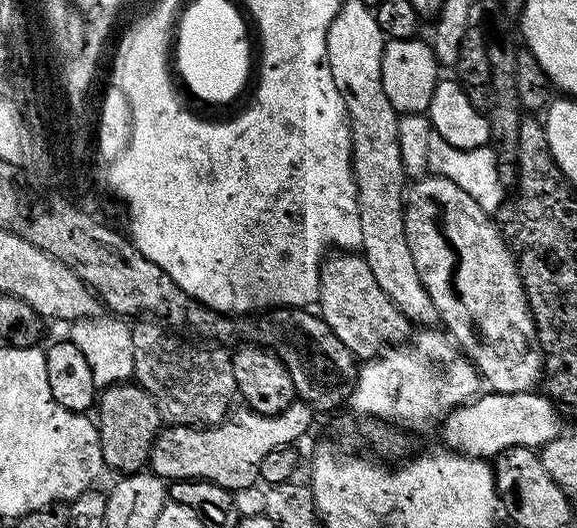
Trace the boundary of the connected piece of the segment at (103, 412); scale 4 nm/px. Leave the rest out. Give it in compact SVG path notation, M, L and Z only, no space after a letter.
M134 382L115 384L100 393L96 405L95 423L101 439L101 453L106 465L117 474L137 474L150 463L153 442L159 435L163 421L155 400L147 390Z

